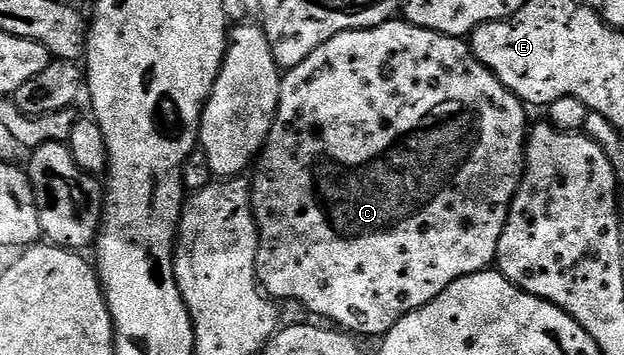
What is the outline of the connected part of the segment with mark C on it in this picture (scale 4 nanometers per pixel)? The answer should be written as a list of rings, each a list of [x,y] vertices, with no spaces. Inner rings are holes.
[[[394,19],[385,21],[383,24],[370,29],[356,29],[350,33],[340,33],[332,37],[327,43],[323,43],[308,59],[303,63],[299,63],[299,67],[288,70],[282,76],[277,120],[274,121],[273,129],[269,132],[269,139],[259,154],[259,160],[256,162],[257,178],[251,181],[253,216],[257,218],[257,236],[259,238],[257,246],[257,280],[262,290],[278,302],[298,301],[303,308],[310,309],[315,316],[326,317],[329,320],[326,322],[332,323],[338,330],[348,331],[350,334],[360,335],[362,338],[365,336],[380,339],[391,331],[391,327],[395,323],[399,323],[399,319],[403,319],[403,315],[431,303],[444,289],[451,287],[451,283],[455,283],[460,277],[486,272],[497,260],[499,239],[503,235],[505,224],[509,222],[509,206],[513,203],[513,196],[517,194],[517,189],[521,185],[521,179],[525,171],[525,146],[527,144],[525,112],[527,112],[527,109],[523,102],[510,89],[503,87],[503,83],[499,83],[499,79],[491,70],[483,67],[483,63],[479,63],[479,59],[472,51],[470,42],[460,37],[448,37],[442,33],[412,25],[410,21]]]

